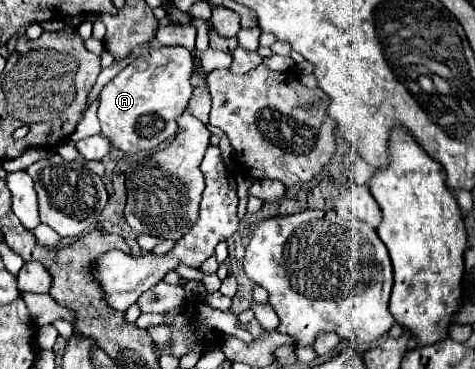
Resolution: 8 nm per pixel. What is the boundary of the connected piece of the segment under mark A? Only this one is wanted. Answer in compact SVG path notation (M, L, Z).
M182 46L152 48L148 56L134 58L116 78L112 78L102 94L98 106L98 120L102 134L82 138L76 142L76 150L84 160L102 160L112 146L126 154L154 150L178 132L178 116L188 106L192 96L190 84L192 56Z

